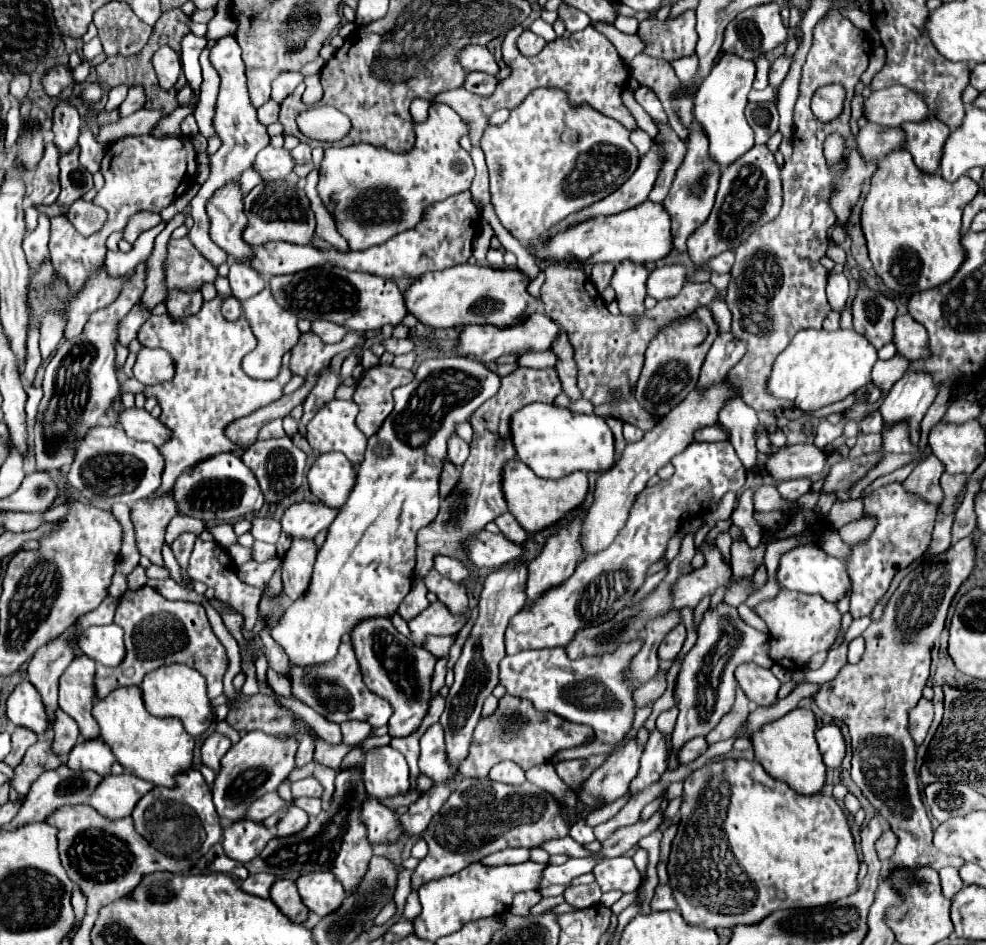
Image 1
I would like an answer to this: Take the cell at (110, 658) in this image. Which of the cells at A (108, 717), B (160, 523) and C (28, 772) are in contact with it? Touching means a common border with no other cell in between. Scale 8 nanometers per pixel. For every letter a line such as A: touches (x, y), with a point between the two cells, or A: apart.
A: apart
B: apart
C: apart

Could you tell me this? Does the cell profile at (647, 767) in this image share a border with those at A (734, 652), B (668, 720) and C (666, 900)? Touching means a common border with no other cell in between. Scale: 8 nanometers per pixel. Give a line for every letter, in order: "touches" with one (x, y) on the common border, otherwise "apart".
A: touches (667, 761)
B: touches (665, 737)
C: apart

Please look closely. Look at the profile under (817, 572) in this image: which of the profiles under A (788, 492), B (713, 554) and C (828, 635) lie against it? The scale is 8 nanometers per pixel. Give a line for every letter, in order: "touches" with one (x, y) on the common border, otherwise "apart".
A: apart
B: apart
C: touches (809, 594)

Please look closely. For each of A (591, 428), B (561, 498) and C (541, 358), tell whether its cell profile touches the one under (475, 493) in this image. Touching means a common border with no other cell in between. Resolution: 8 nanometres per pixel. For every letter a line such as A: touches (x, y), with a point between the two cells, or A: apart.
A: touches (514, 413)
B: touches (501, 484)
C: touches (536, 368)

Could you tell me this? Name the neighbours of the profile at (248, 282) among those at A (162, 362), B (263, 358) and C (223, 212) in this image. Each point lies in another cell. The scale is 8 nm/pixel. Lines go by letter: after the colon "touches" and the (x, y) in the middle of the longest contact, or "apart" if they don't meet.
A: apart
B: touches (255, 294)
C: touches (240, 262)

